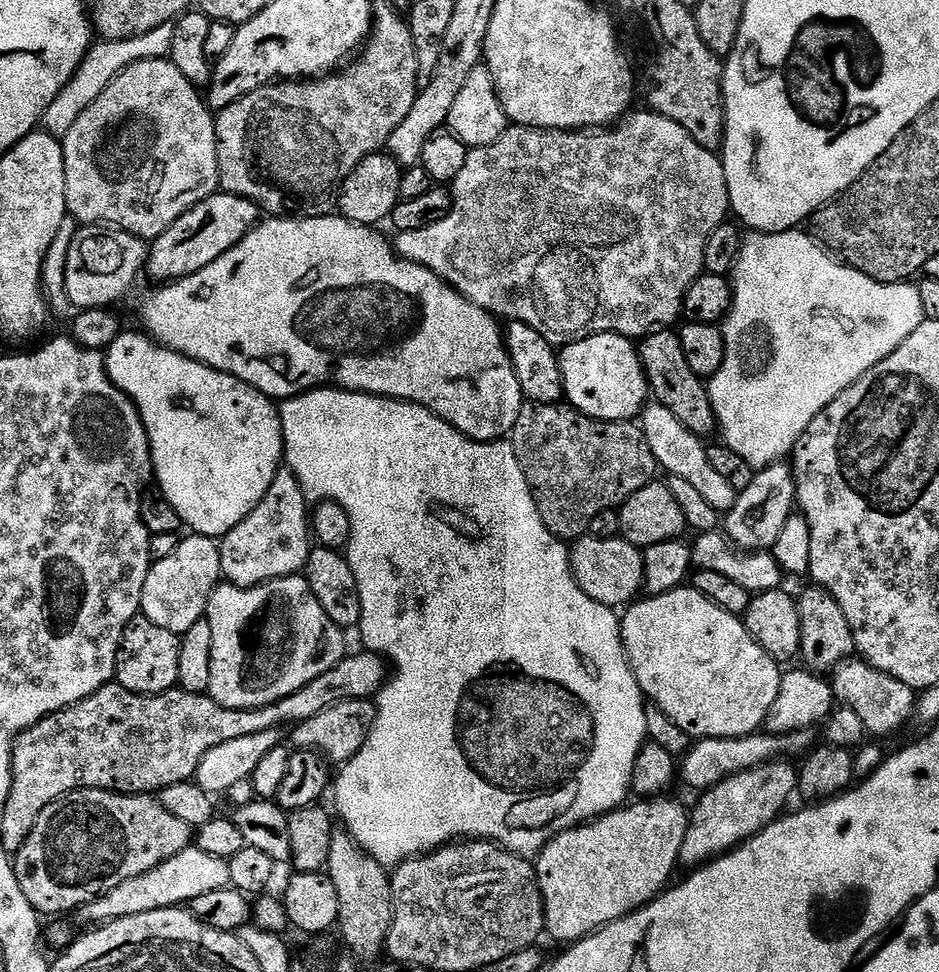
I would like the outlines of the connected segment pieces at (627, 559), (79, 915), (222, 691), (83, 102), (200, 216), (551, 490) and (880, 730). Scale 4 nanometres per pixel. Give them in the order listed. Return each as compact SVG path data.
M589 534L585 535L571 545L570 559L572 576L580 589L594 598L594 602L605 604L607 608L616 610L635 601L645 587L644 552L623 538L599 540Z
M189 846L174 858L154 866L146 874L138 874L138 878L130 878L122 882L122 886L114 886L106 894L102 894L94 902L83 904L74 913L77 925L99 926L108 924L118 918L130 918L134 914L146 914L150 910L175 908L191 905L194 898L202 894L211 894L214 890L222 890L230 885L230 866L222 858L214 858L214 854L206 854L194 846Z
M300 574L271 580L253 588L239 588L221 582L210 594L206 619L214 637L207 695L224 708L261 708L278 702L314 682L318 674L326 674L330 666L338 666L340 659L346 655L345 629L330 622L326 610L318 606L318 598L314 598L307 580Z
M174 23L163 24L134 38L101 39L99 42L93 43L82 58L78 70L70 78L70 82L66 82L66 86L58 94L58 98L54 98L54 102L50 102L50 106L44 111L43 131L49 132L51 136L63 138L70 130L70 126L74 126L74 122L78 122L82 110L86 110L86 106L90 106L90 102L94 102L94 98L98 98L98 94L102 94L102 90L106 90L106 86L110 86L110 82L114 82L114 78L118 74L122 74L130 65L143 60L165 59L170 50L170 42L174 42Z
M217 190L186 214L182 214L182 218L178 218L178 222L168 227L157 240L151 241L146 276L152 280L160 280L156 282L171 282L198 274L198 270L206 270L210 262L218 262L222 254L234 250L234 246L238 246L242 238L250 235L261 220L262 210L254 201Z
M564 402L558 404L529 403L521 408L510 433L510 443L514 454L518 458L518 466L522 466L522 474L526 474L526 482L530 486L532 497L538 506L538 514L542 514L542 522L546 526L546 530L550 530L550 534L554 534L559 540L565 542L572 542L577 538L583 537L588 531L588 524L598 514L602 513L602 511L619 509L621 504L625 504L634 494L638 494L638 490L642 490L642 486L653 483L657 479L658 465L654 458L654 450L650 450L639 423L622 420L596 420L593 416L582 414L578 409Z
M861 658L843 660L830 674L830 683L833 697L854 709L858 718L862 718L865 733L888 736L891 732L898 731L908 719L913 719L917 693L910 686L870 666Z

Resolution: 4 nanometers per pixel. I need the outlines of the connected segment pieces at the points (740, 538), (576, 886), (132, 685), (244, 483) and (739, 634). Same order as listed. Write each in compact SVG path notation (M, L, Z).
M787 463L772 464L753 475L750 486L738 493L734 506L723 517L722 531L737 548L746 552L766 552L778 542L778 534L786 518L794 514L796 503L796 480Z
M648 798L621 806L606 816L597 816L578 828L558 834L535 857L536 881L544 903L544 931L564 944L560 946L571 946L577 940L584 940L615 920L622 919L629 912L645 908L669 887L673 879L672 871L680 864L680 851L686 838L690 812L678 801L668 799Z
M142 614L137 615L126 626L126 630L120 639L120 649L116 655L115 683L121 684L126 690L130 690L139 696L157 696L163 692L171 692L180 683L178 678L178 658L180 657L181 637L170 630L162 630L162 626L154 626Z
M121 331L120 335L116 337L116 341L106 349L108 376L114 382L114 386L125 392L132 400L133 406L140 411L140 417L148 435L148 445L152 451L152 470L155 483L160 483L157 484L158 490L166 498L166 502L170 502L170 506L174 506L174 510L178 510L181 525L198 536L223 538L227 532L234 530L234 526L242 523L255 510L258 502L262 502L262 498L266 498L266 490L270 490L270 482L274 482L277 472L281 471L284 460L284 435L282 434L280 409L272 397L262 394L254 386L250 386L230 374L219 372L205 364L199 364L197 360L191 360L189 356L183 356L169 348L161 348L151 336L137 332Z
M681 586L666 594L648 596L629 603L620 616L620 637L624 643L624 653L628 655L628 664L632 668L632 673L641 692L655 707L661 708L673 722L682 726L682 730L687 736L693 738L738 738L739 736L751 736L753 732L761 731L762 725L768 719L770 706L774 706L774 698L778 698L782 668L777 660L770 654L766 654L766 650L762 650L758 641L748 633L741 617L722 610L722 606L714 606L714 602L710 602L710 598L702 598L702 594L698 594L698 590L694 590L690 586Z

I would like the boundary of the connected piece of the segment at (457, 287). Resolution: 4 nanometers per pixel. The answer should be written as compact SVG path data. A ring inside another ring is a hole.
M651 110L643 111L625 115L618 126L611 130L547 132L545 128L512 126L500 135L498 142L485 148L471 149L466 166L462 166L462 174L458 174L458 178L450 185L450 214L434 222L434 226L399 233L395 237L397 240L394 240L396 255L402 260L420 264L470 302L474 302L479 308L485 308L491 315L505 321L517 320L530 326L554 346L573 344L607 332L629 338L643 338L652 332L671 329L672 323L681 319L686 290L690 290L690 286L704 272L706 242L714 234L714 230L718 230L729 219L728 187L724 162L717 153L698 146L698 142L694 142L694 138L690 138L690 134L686 134L686 130L678 126L678 122L670 122L670 118ZM508 199L512 199L512 220L516 223L516 228L512 224L500 224L500 211L504 208L504 200Z

